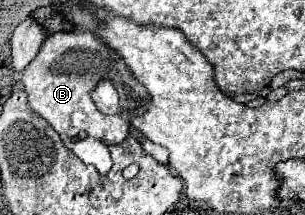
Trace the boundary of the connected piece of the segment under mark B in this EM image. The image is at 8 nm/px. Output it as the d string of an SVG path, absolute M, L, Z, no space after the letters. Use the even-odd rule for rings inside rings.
M56 32L48 36L38 56L22 72L22 82L32 110L58 130L66 148L70 148L84 164L96 166L100 174L106 174L112 168L108 146L120 144L130 136L128 120L136 114L136 110L140 114L140 110L148 104L148 92L140 80L134 78L110 46L102 44L90 32ZM68 54L80 54L80 70L68 70ZM84 62L88 62L88 70L84 70ZM102 76L112 80L120 94L120 112L114 116L102 114L92 100L92 92ZM82 132L88 136L82 136Z

